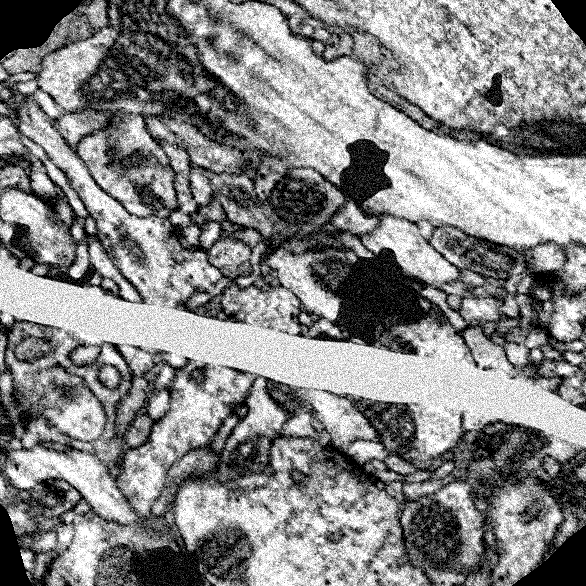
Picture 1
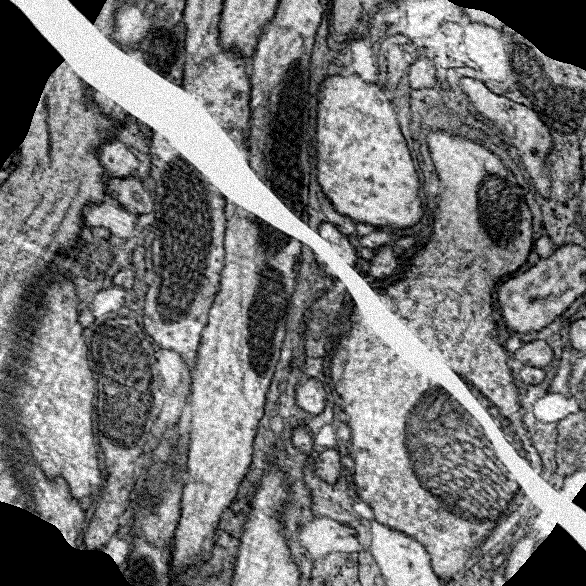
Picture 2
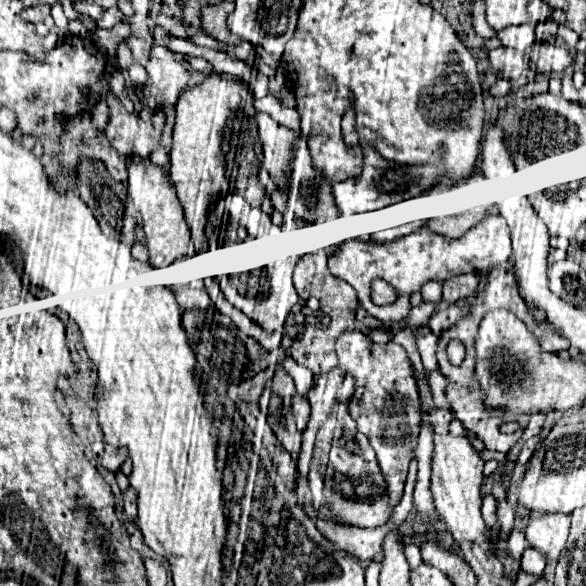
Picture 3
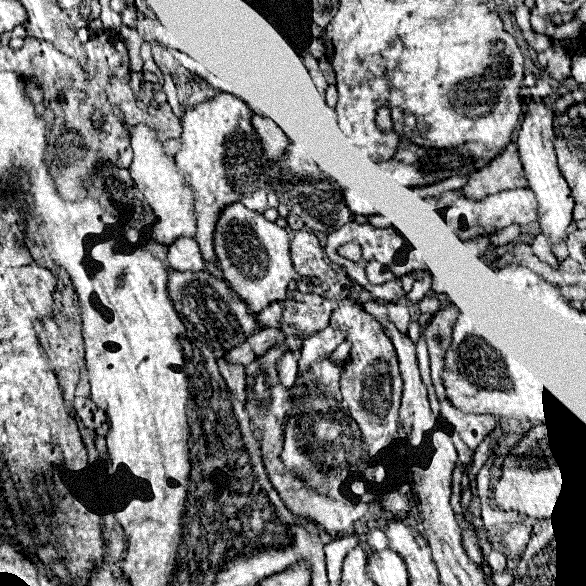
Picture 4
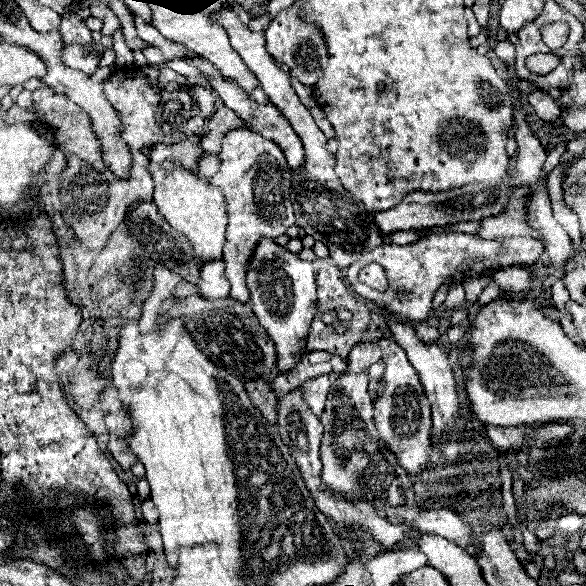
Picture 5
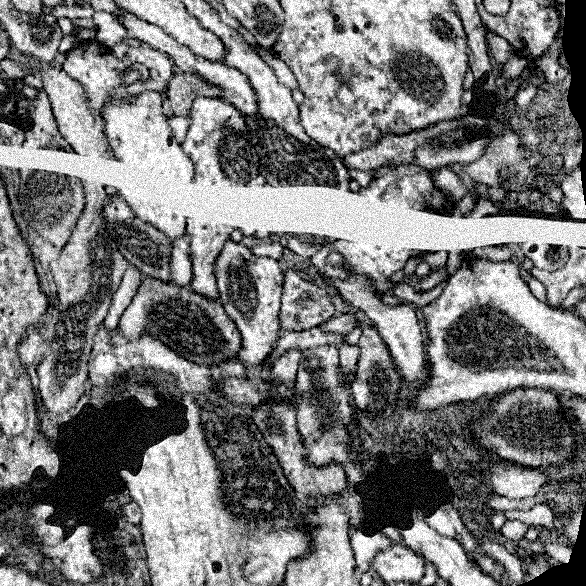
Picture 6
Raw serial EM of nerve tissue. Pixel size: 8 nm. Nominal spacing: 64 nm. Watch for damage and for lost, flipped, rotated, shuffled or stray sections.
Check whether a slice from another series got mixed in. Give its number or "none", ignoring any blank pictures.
2

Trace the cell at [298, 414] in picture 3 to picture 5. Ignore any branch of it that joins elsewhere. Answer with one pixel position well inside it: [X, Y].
[316, 390]

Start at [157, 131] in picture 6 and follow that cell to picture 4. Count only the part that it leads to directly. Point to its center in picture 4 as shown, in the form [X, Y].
[154, 173]

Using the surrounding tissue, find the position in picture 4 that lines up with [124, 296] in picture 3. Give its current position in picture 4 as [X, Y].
[119, 263]

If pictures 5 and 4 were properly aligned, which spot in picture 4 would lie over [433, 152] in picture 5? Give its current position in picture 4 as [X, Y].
[435, 108]

